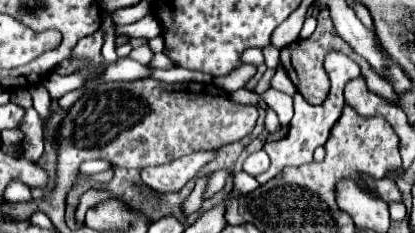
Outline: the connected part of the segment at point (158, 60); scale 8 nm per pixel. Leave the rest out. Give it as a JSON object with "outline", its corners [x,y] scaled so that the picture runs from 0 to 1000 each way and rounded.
{"outline":[[[376,159],[366,167],[366,223],[371,232],[361,279],[373,296],[410,296],[419,283],[417,266],[390,227],[388,180],[393,167],[388,159]]]}

